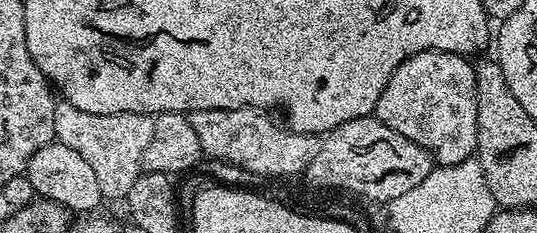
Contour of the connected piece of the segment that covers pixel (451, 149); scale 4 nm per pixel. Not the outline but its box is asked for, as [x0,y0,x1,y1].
[375,50,477,166]

